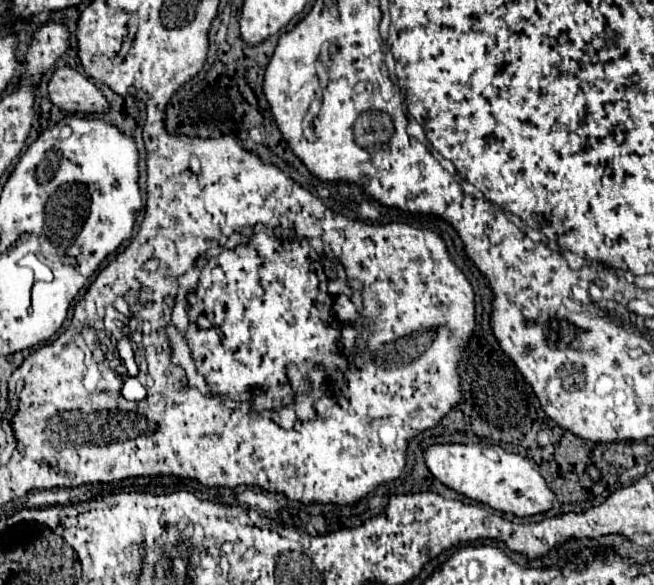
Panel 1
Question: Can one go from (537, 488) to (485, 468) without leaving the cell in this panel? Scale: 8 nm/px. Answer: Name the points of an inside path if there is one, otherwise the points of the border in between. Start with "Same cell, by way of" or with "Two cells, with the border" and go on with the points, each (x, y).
Same cell, by way of (487, 467)

